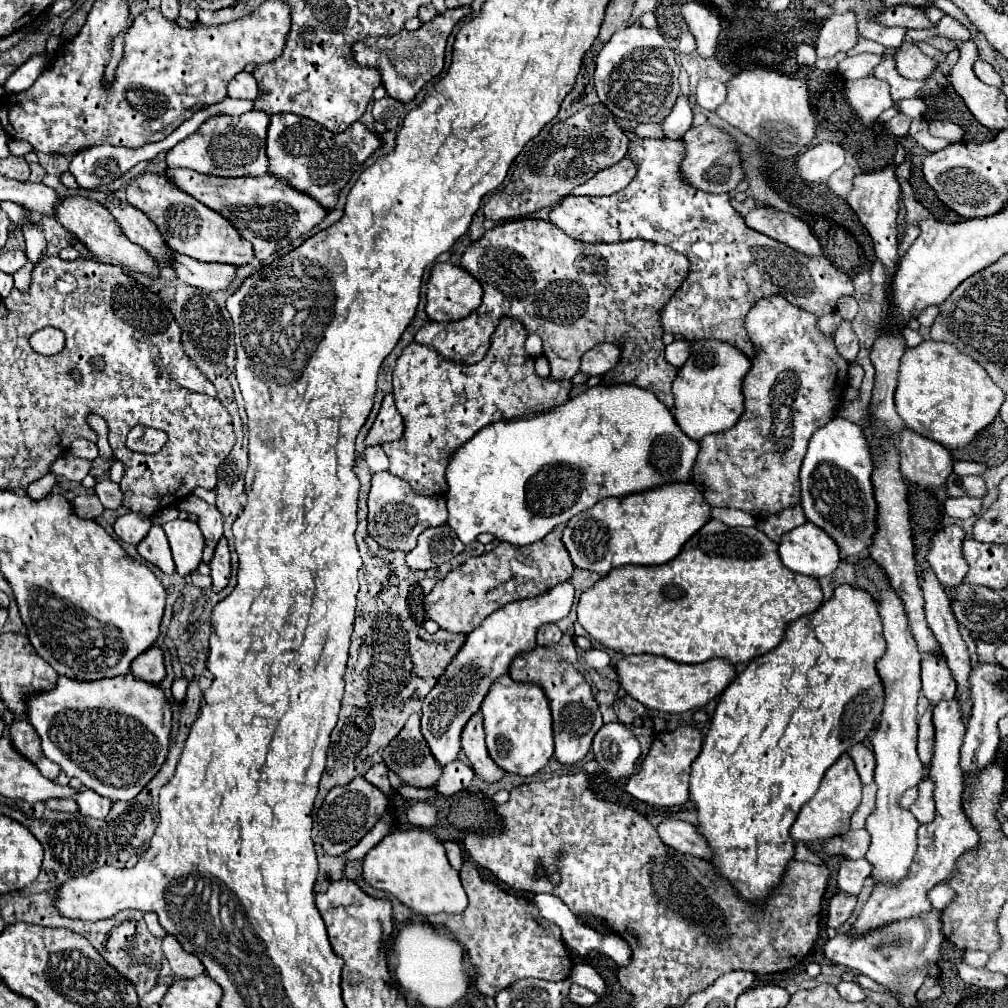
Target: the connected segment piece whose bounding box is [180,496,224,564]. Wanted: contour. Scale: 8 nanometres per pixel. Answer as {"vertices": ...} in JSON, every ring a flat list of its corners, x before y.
{"vertices":[[186,496,186,500,180,504,180,508,198,516,198,526,200,526,204,538,206,538,204,562,208,564,212,554,214,554,214,548,216,548,218,540,222,538,222,524,224,524,222,512,216,506,204,502,204,500,196,498,196,496]]}

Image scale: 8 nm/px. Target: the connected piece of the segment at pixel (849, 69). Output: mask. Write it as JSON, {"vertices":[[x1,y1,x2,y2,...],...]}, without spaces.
{"vertices":[[858,54,858,56,848,56,846,62,838,64,838,72,846,78,846,80,858,80,858,78,866,78,868,74,872,74,872,68,880,62,878,54]]}

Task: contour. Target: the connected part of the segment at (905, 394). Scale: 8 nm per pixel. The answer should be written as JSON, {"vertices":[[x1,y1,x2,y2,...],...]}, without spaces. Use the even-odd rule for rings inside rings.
{"vertices":[[924,340,908,348,900,358,898,388,894,394,900,418,908,428,940,442,948,450,966,446,986,428,996,418,1002,398,1002,390,990,380,986,370,952,344]]}

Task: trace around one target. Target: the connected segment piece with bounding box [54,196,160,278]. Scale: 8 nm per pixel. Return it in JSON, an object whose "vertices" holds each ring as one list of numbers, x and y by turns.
{"vertices":[[68,196,56,204,54,218,68,232,72,232,94,256,112,256,114,262,120,262,122,266,130,268,132,272,140,272,140,274,146,274,152,278,160,276,160,266,156,266,156,260,142,246,136,246,136,244,132,244,132,240,126,238,126,234,122,232,122,228,112,218,112,214,108,212,108,208,104,204,84,198,84,196]]}

